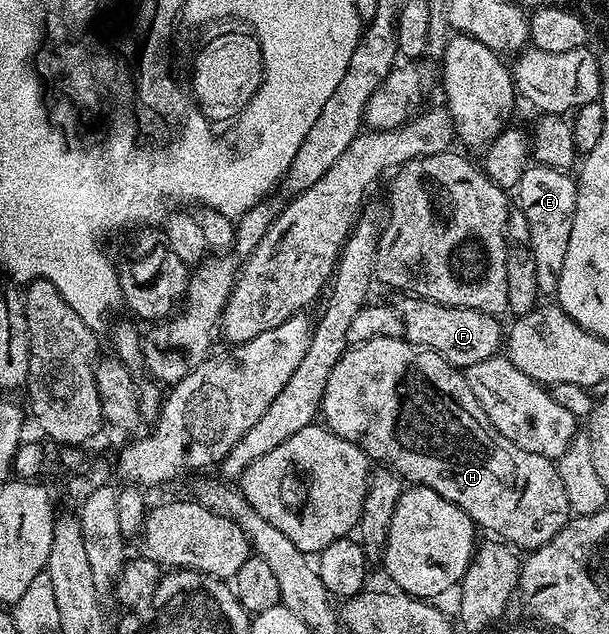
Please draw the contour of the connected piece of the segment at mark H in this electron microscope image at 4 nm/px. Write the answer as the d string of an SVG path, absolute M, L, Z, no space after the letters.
M405 338L369 339L366 343L354 345L347 349L340 357L338 364L331 369L331 377L328 378L327 389L320 406L320 415L325 426L340 437L352 441L371 460L391 467L397 475L402 476L407 484L427 487L436 493L440 493L440 497L452 501L457 507L464 509L466 516L481 530L483 527L484 530L491 531L494 534L491 536L501 536L509 546L515 549L523 547L523 552L526 553L535 551L537 547L542 547L548 541L555 539L572 518L568 493L564 491L564 481L560 481L560 473L555 460L545 459L536 453L528 453L524 449L520 449L520 445L508 441L508 437L501 435L492 425L492 421L488 421L488 413L484 413L480 401L476 401L476 393L472 393L465 374L459 368L447 361L438 352L419 349L407 343Z

